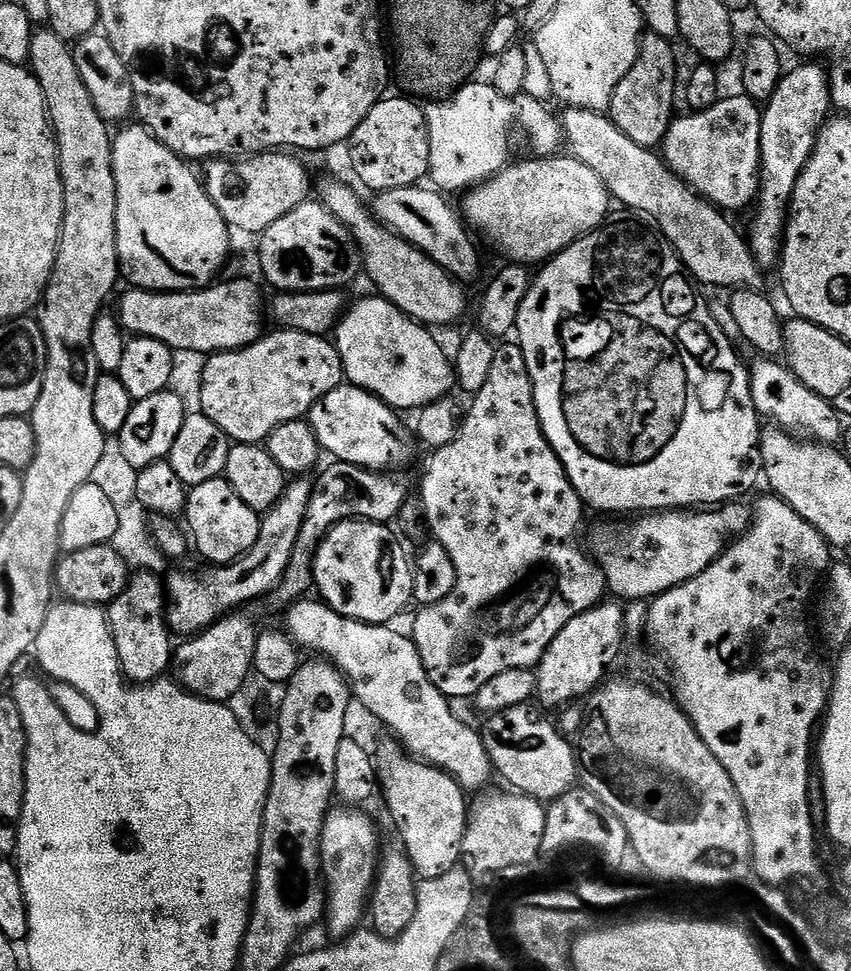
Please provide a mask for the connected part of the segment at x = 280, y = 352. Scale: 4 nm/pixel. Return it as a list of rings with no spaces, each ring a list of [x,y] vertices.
[[[291,330],[272,331],[276,332],[261,335],[250,346],[205,359],[199,411],[237,444],[263,445],[278,426],[305,419],[318,398],[346,380],[342,358],[331,339]]]

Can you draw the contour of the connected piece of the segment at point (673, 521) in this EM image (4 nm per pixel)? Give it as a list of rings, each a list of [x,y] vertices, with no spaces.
[[[727,501],[713,510],[649,513],[633,519],[636,520],[634,522],[602,524],[593,530],[590,538],[588,537],[588,548],[593,559],[606,574],[609,591],[618,595],[615,597],[625,601],[650,600],[706,570],[726,549],[733,537],[743,535],[751,527],[753,511],[744,502]]]

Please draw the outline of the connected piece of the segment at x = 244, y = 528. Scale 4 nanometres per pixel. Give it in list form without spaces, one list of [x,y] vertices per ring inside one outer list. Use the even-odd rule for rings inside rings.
[[[217,478],[210,482],[191,485],[183,515],[188,516],[187,531],[190,533],[195,551],[197,548],[212,563],[209,565],[232,564],[241,556],[245,556],[254,546],[254,542],[258,542],[261,513],[246,506],[246,502],[242,502],[238,494],[234,494],[234,486],[230,486],[227,478]]]

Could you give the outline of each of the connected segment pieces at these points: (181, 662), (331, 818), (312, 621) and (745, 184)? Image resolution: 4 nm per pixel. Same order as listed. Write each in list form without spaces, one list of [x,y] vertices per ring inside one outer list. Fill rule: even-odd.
[[[229,614],[216,621],[215,624],[211,624],[208,628],[204,629],[203,632],[193,635],[191,638],[185,639],[183,641],[184,645],[177,647],[174,652],[174,676],[183,688],[188,689],[188,691],[195,693],[196,696],[201,696],[203,700],[219,700],[221,702],[228,702],[232,696],[238,694],[239,692],[245,691],[246,683],[248,680],[248,675],[252,676],[254,669],[253,664],[255,662],[254,650],[256,649],[256,637],[258,635],[258,627],[248,616],[236,616],[240,614]]]
[[[336,806],[324,819],[324,829],[320,835],[320,855],[326,877],[326,925],[332,938],[343,938],[352,935],[361,927],[360,919],[365,919],[366,905],[370,900],[372,885],[376,878],[378,857],[382,851],[382,843],[376,837],[376,828],[363,816],[363,811],[353,810],[348,806]]]
[[[305,598],[300,603],[293,604],[287,609],[287,616],[286,632],[292,637],[292,643],[297,649],[304,651],[305,648],[306,651],[312,652],[308,654],[315,654],[334,665],[347,680],[355,703],[357,700],[374,719],[381,720],[393,732],[389,733],[413,757],[419,758],[425,764],[433,764],[435,768],[453,776],[465,793],[476,794],[491,785],[488,783],[494,779],[494,769],[484,745],[483,735],[477,729],[475,732],[466,721],[459,720],[452,713],[452,708],[448,705],[451,704],[449,697],[444,696],[438,690],[438,686],[434,686],[434,682],[430,682],[416,644],[405,633],[403,636],[402,633],[395,632],[395,627],[392,626],[364,624],[361,620],[351,620],[316,598]]]
[[[744,95],[742,97],[727,99],[725,101],[717,100],[714,106],[710,106],[701,112],[689,111],[688,116],[677,115],[673,119],[671,126],[668,128],[668,133],[662,145],[663,161],[668,164],[668,167],[675,172],[685,184],[688,185],[698,196],[704,197],[710,204],[715,205],[716,208],[723,210],[725,213],[736,212],[739,208],[744,208],[755,201],[760,191],[760,117],[762,115],[761,109],[758,107],[757,101],[751,97]]]

